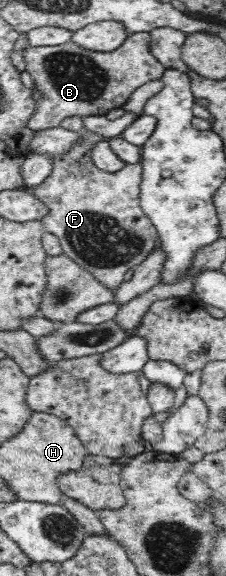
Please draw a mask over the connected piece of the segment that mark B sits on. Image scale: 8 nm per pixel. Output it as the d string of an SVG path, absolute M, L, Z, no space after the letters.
M139 32L129 35L117 49L97 52L77 45L71 40L57 46L28 46L24 51L26 71L31 75L33 84L30 93L35 102L34 111L26 122L33 131L59 126L67 117L103 116L109 110L117 110L129 100L129 96L145 82L162 78L164 66L150 53L150 33Z

